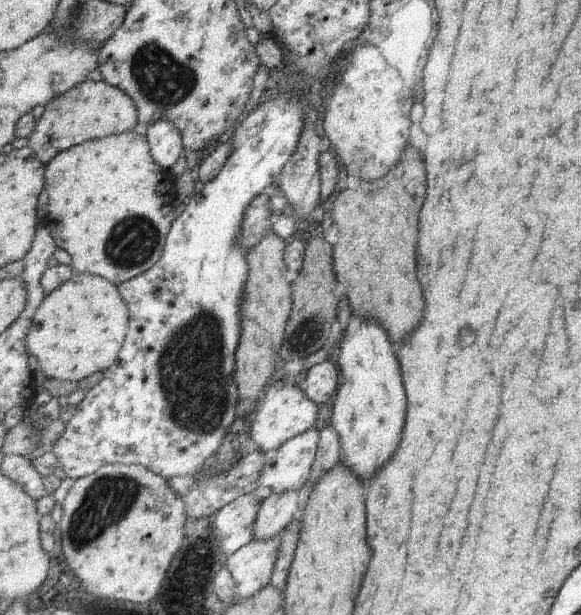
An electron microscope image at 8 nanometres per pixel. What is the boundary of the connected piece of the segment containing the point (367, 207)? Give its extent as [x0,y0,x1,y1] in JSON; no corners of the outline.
[333,146,427,344]

